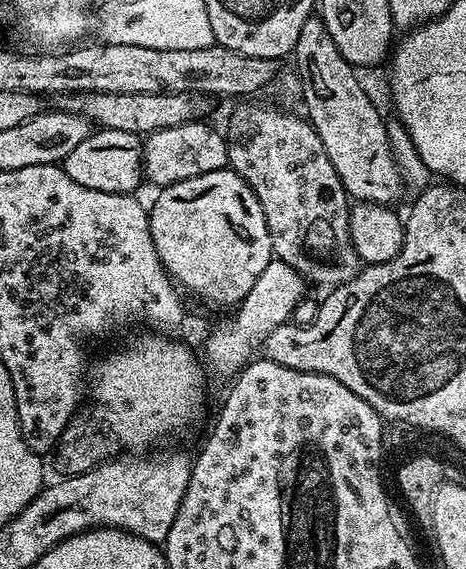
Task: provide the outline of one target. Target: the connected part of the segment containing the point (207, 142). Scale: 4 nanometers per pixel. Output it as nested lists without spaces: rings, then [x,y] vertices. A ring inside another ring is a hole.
[[[191,122],[149,133],[142,145],[142,170],[147,181],[165,186],[175,184],[212,170],[227,167],[226,138],[221,131],[203,122]]]

